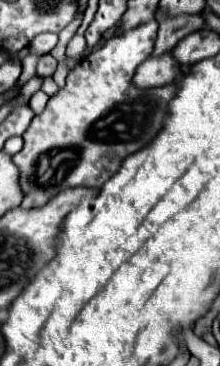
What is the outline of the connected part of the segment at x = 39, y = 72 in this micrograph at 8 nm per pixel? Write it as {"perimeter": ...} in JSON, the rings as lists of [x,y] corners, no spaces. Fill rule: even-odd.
{"perimeter":[[[43,55],[39,61],[37,61],[37,69],[35,69],[35,75],[37,77],[49,77],[55,73],[55,59],[51,55]]]}

